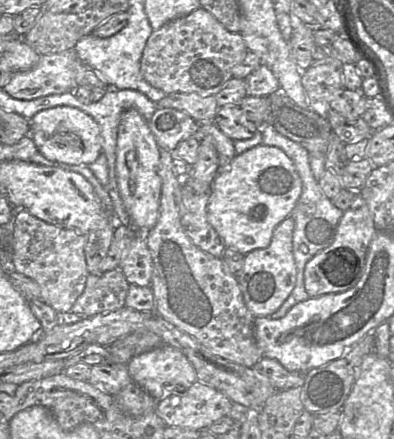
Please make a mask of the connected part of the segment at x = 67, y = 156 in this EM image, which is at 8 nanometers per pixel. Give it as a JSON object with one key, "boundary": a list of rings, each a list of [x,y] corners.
{"boundary":[[[58,106],[39,111],[30,119],[30,136],[41,155],[54,162],[89,165],[102,152],[98,123],[90,115],[75,107]]]}

